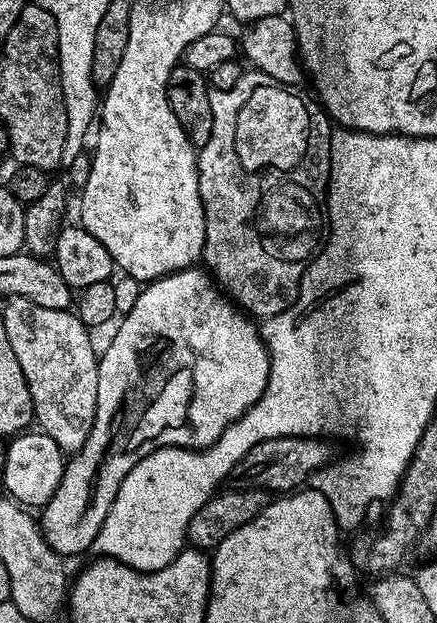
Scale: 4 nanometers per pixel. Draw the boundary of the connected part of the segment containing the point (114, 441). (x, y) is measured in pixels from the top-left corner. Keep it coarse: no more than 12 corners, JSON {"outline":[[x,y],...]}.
{"outline":[[203,268],[147,282],[38,517],[65,558],[143,457],[209,449],[266,391]]}

